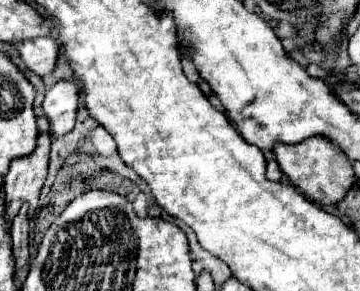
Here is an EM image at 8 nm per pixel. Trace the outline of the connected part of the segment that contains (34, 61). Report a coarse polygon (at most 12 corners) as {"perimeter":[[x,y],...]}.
{"perimeter":[[50,36],[18,42],[24,64],[48,76],[58,58],[58,42]]}

